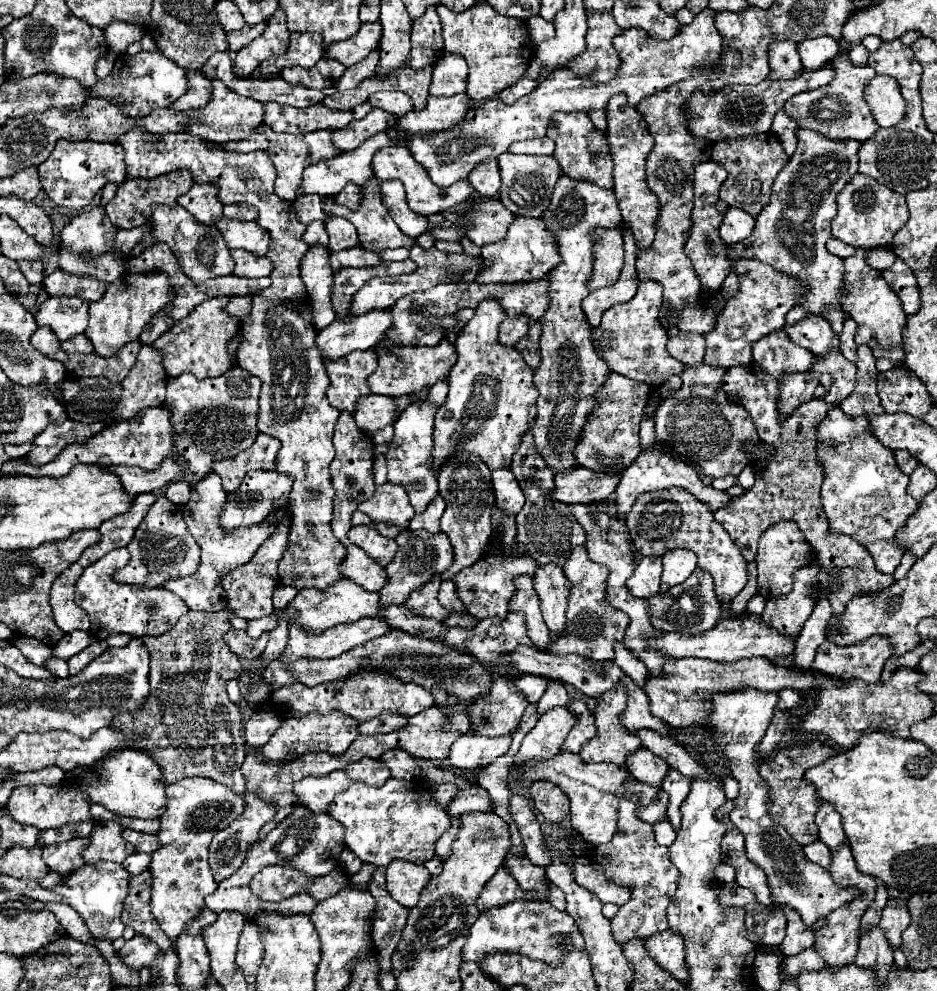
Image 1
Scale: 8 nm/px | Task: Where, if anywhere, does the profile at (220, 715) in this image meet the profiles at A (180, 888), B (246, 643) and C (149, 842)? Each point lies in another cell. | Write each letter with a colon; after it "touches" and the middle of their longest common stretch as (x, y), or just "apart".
A: touches (209, 779)
B: touches (228, 645)
C: apart

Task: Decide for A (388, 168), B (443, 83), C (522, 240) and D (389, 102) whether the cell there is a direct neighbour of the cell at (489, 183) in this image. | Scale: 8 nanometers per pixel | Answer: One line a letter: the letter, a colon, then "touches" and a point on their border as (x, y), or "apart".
A: touches (471, 185)
B: apart
C: apart
D: apart

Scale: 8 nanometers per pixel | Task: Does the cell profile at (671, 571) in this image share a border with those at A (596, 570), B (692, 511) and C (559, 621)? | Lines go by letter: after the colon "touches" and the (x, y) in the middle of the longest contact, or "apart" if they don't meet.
A: apart
B: touches (684, 548)
C: apart

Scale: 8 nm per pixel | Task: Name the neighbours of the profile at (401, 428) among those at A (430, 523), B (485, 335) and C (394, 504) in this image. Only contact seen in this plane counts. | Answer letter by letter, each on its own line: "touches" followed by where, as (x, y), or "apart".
A: touches (427, 505)
B: touches (433, 443)
C: touches (407, 493)

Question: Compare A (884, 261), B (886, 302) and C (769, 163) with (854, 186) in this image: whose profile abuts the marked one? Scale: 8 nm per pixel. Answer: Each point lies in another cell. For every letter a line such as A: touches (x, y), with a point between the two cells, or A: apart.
A: touches (879, 247)
B: touches (861, 247)
C: apart

